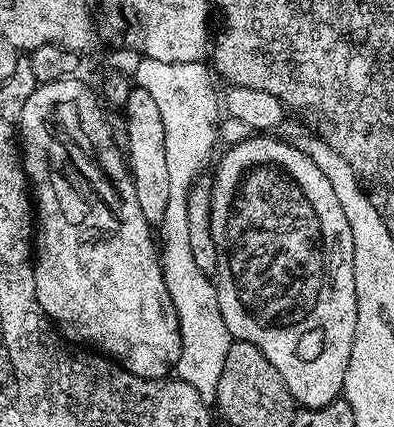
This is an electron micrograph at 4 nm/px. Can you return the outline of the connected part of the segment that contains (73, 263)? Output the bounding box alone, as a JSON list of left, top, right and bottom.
[16,78,182,380]

